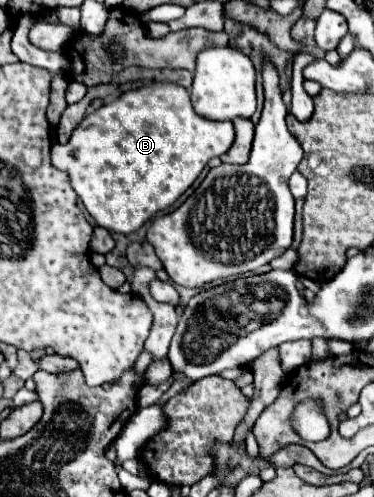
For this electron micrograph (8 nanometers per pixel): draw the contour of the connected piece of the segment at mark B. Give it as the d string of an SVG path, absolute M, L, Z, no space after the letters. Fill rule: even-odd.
M152 83L104 103L86 115L72 131L66 145L52 147L52 163L66 171L72 189L82 199L94 221L116 233L138 231L154 213L168 209L200 175L212 157L224 155L234 143L232 121L210 121L200 117L190 103L190 93L174 83Z

